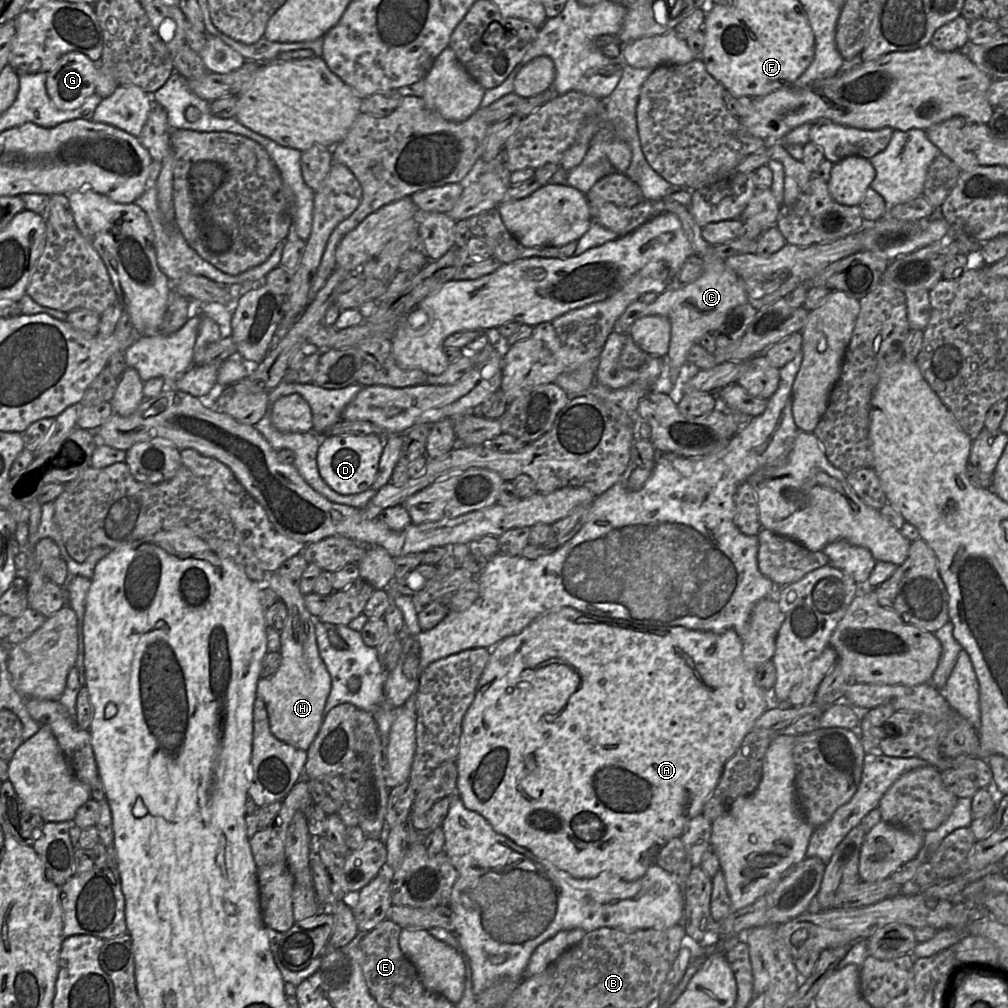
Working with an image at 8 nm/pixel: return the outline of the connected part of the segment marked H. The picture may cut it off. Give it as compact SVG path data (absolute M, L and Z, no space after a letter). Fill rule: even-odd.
M279 572L268 573L266 585L273 589L287 607L287 620L281 633L281 664L269 678L260 678L257 697L266 704L271 733L279 740L301 750L308 750L323 721L323 710L331 689L331 677L316 641L314 617L305 606L298 582Z

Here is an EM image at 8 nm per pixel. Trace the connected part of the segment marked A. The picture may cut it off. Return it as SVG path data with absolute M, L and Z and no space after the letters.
M569 607L535 619L520 633L503 639L491 649L488 663L480 677L474 699L462 720L462 730L456 758L456 794L459 795L468 810L477 812L484 817L496 832L508 837L517 845L528 849L535 856L549 861L557 868L568 872L575 878L595 878L601 873L606 873L625 881L640 879L645 875L648 868L655 864L657 854L661 847L670 839L680 837L687 823L695 816L702 814L703 806L717 785L726 762L734 755L744 737L755 728L756 720L767 710L767 702L765 699L767 690L756 684L756 670L750 669L745 664L742 656L742 648L743 640L733 629L723 633L713 633L690 630L682 626L649 628L634 625L623 620L590 615Z

